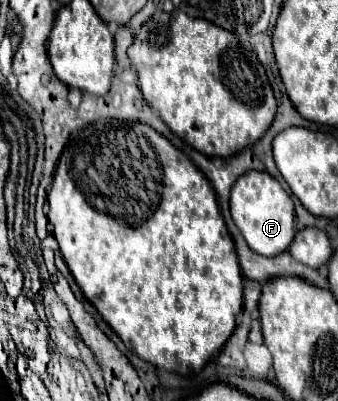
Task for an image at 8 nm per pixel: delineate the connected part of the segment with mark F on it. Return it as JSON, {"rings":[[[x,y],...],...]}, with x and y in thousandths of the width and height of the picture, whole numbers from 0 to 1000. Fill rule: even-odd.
{"rings":[[[737,426],[713,436],[683,466],[683,541],[725,591],[731,611],[778,636],[814,641],[837,631],[873,591],[873,516],[849,476],[790,431],[790,426]]]}

